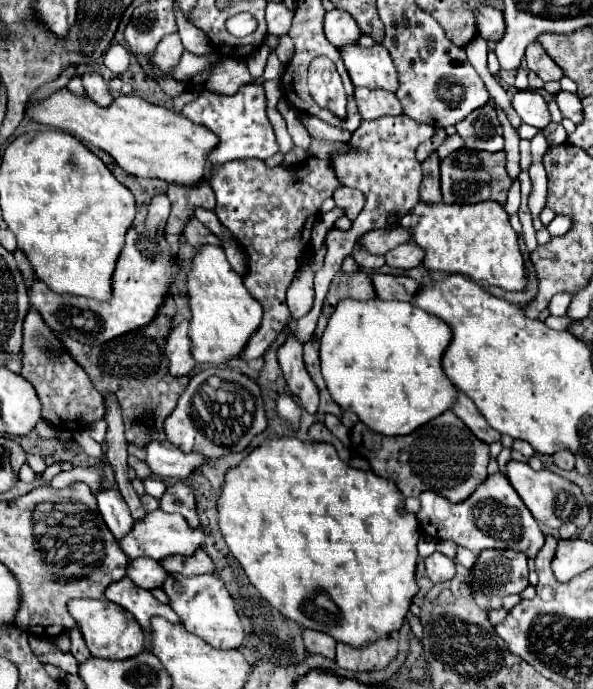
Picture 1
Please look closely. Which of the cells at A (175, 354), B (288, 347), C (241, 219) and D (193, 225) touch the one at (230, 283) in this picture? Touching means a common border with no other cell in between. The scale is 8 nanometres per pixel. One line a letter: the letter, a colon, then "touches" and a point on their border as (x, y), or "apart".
A: touches (189, 338)
B: apart
C: touches (261, 316)
D: touches (208, 242)

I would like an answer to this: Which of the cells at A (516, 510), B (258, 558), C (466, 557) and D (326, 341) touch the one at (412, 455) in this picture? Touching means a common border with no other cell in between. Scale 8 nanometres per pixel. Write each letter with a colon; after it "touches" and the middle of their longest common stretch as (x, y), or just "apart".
A: touches (447, 498)
B: touches (389, 479)
C: apart
D: touches (401, 434)

